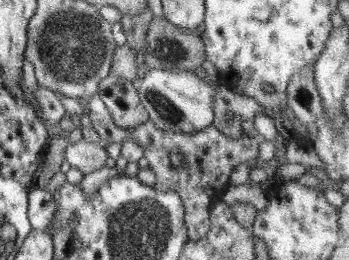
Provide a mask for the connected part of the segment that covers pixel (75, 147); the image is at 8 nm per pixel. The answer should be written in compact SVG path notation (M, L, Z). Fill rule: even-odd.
M82 139L66 146L66 160L71 167L81 170L84 175L104 167L107 158L106 149L97 142Z

